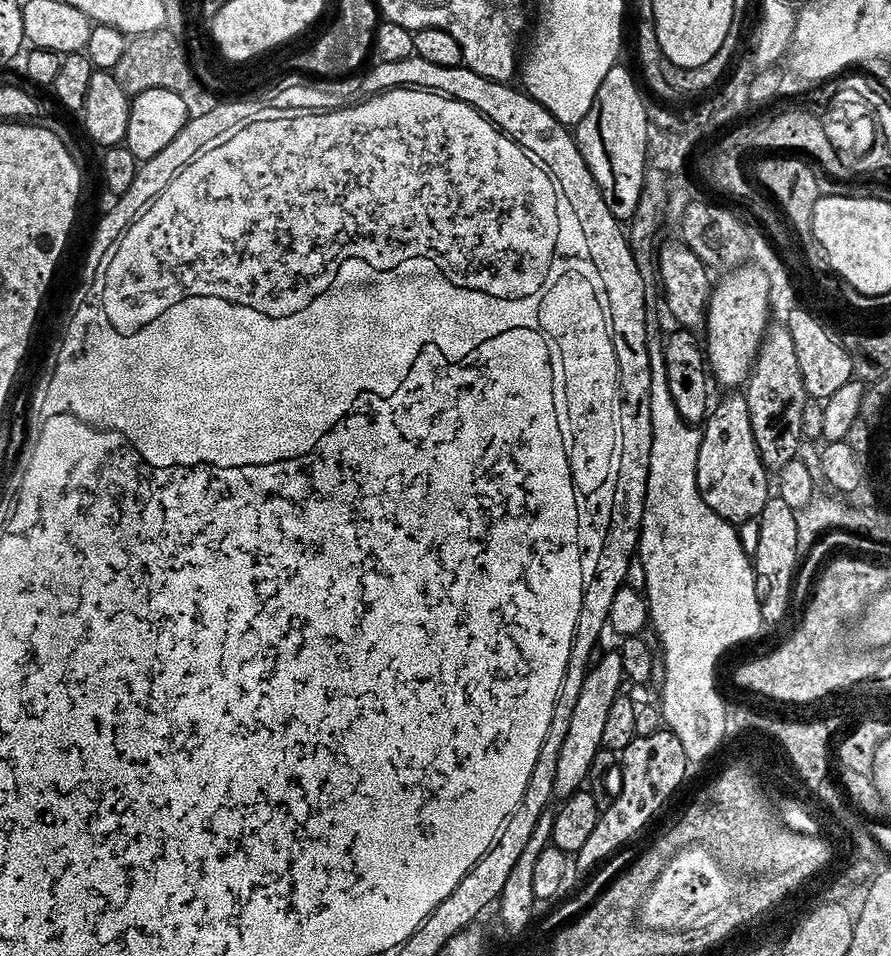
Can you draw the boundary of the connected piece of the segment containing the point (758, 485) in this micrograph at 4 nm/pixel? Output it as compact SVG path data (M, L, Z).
M728 394L720 405L711 409L703 425L704 437L699 437L700 453L696 459L698 490L710 510L729 524L741 526L751 520L759 521L770 499L768 479L770 473L764 467L758 442L754 438L754 426L750 422L747 399L740 394Z

